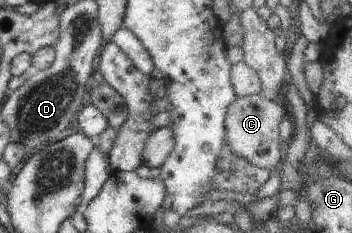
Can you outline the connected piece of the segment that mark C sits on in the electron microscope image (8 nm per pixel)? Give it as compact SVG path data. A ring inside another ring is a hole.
M263 95L237 96L226 110L226 143L230 144L234 154L246 158L250 164L265 170L274 170L285 154L279 128L286 117L290 117L288 106L279 101L272 101Z

